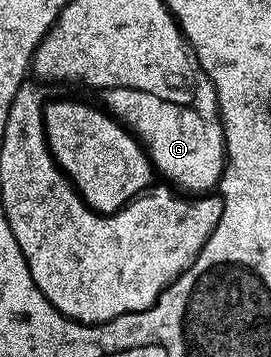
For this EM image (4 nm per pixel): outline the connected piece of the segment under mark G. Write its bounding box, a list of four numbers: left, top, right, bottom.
[99,81,226,193]

